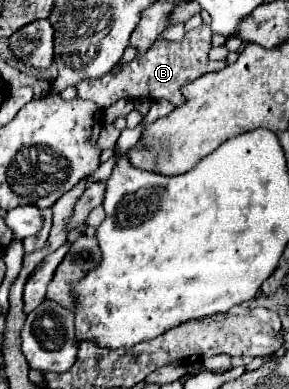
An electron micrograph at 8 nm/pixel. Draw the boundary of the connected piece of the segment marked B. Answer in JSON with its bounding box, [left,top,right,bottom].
[76,24,226,108]

